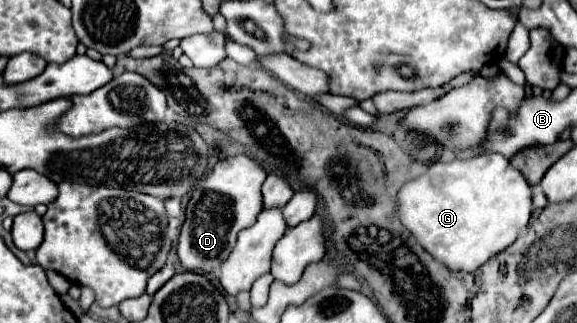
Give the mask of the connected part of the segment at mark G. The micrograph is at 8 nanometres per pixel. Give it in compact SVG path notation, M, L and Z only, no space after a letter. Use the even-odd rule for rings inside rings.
M499 153L437 161L397 193L403 227L451 271L471 273L511 245L531 217L531 187Z

